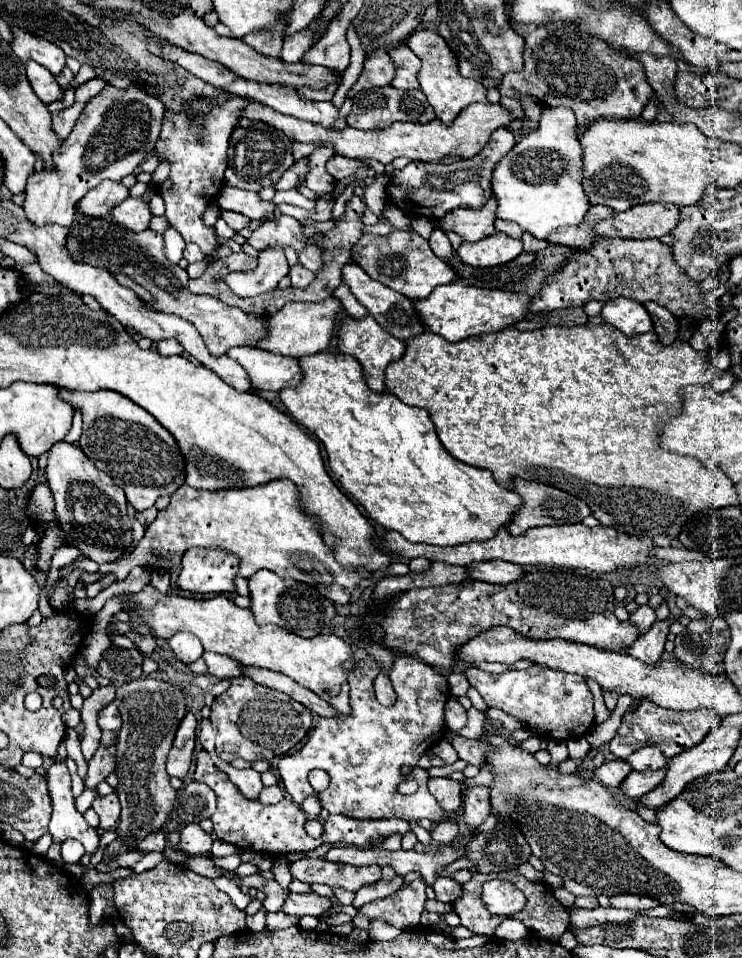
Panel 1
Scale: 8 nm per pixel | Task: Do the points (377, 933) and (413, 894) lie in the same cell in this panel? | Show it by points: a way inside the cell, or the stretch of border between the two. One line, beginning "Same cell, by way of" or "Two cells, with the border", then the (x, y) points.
Two cells, with the border (370, 921), (383, 920), (383, 922), (387, 922), (387, 924), (391, 924), (391, 926), (395, 926), (395, 928), (401, 929), (403, 931)

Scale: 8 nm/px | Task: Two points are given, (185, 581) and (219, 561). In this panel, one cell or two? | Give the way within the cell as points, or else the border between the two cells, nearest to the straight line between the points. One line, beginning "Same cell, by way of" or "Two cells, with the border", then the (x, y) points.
Same cell, by way of (192, 585), (206, 564)

